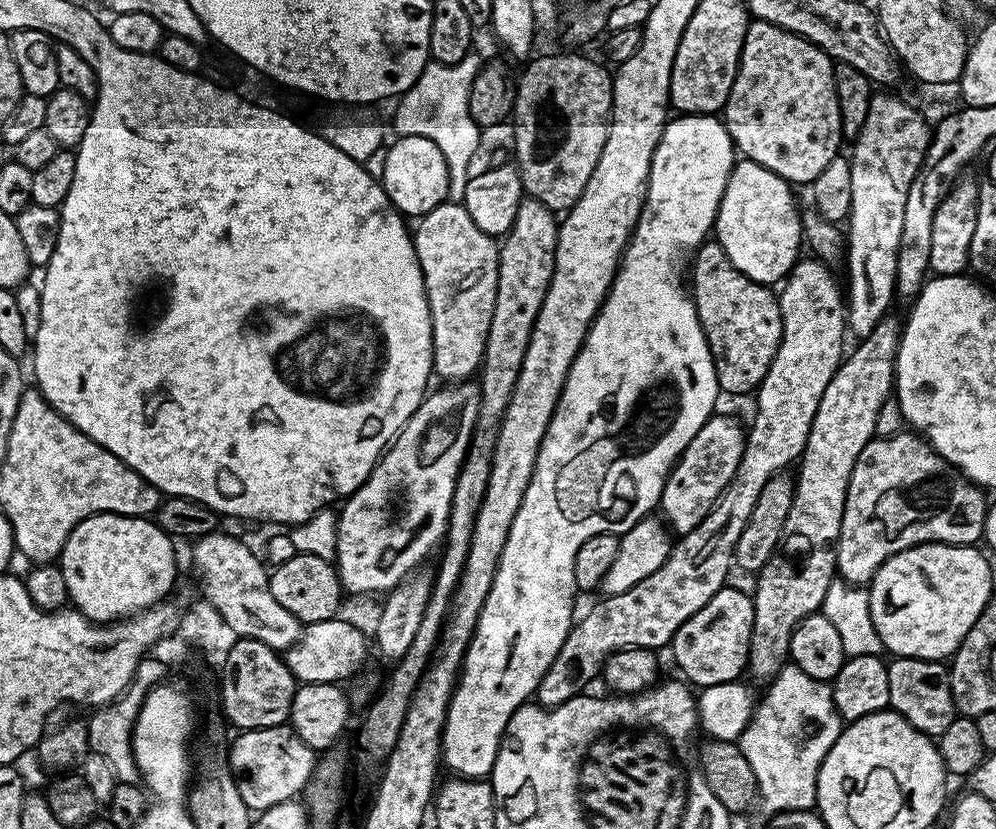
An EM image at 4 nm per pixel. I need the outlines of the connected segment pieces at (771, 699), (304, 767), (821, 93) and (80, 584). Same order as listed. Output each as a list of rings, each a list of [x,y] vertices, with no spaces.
[[[791,662],[785,664],[777,676],[772,677],[767,685],[768,693],[759,697],[755,705],[752,721],[738,741],[742,754],[746,754],[746,762],[750,762],[750,770],[754,770],[756,791],[759,803],[769,808],[769,813],[807,812],[816,808],[816,787],[818,774],[826,754],[830,754],[830,746],[838,742],[842,721],[836,713],[831,683],[810,678],[806,670]]]
[[[288,724],[269,728],[249,728],[230,747],[230,767],[238,791],[253,813],[265,812],[287,800],[295,800],[307,789],[316,771],[317,753],[313,752]]]
[[[753,19],[722,119],[743,159],[766,166],[793,186],[811,185],[842,145],[832,57],[798,34]]]
[[[98,514],[78,522],[58,557],[71,607],[95,624],[126,620],[161,603],[176,584],[173,537],[147,516]]]

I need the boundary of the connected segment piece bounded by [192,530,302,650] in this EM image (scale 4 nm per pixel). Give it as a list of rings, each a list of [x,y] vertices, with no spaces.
[[[224,530],[201,536],[193,548],[194,570],[204,591],[203,599],[218,610],[238,638],[266,642],[266,646],[277,650],[286,650],[298,642],[301,622],[270,594],[270,572],[261,557],[260,561],[238,537],[227,536]]]

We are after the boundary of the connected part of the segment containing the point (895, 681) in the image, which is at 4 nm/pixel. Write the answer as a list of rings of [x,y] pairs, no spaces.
[[[902,656],[888,664],[888,677],[891,711],[906,718],[906,722],[910,722],[910,726],[919,732],[939,738],[958,717],[952,693],[952,674],[947,663]]]

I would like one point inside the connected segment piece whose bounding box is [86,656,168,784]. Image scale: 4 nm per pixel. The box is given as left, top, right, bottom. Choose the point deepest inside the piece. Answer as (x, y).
(109, 731)

